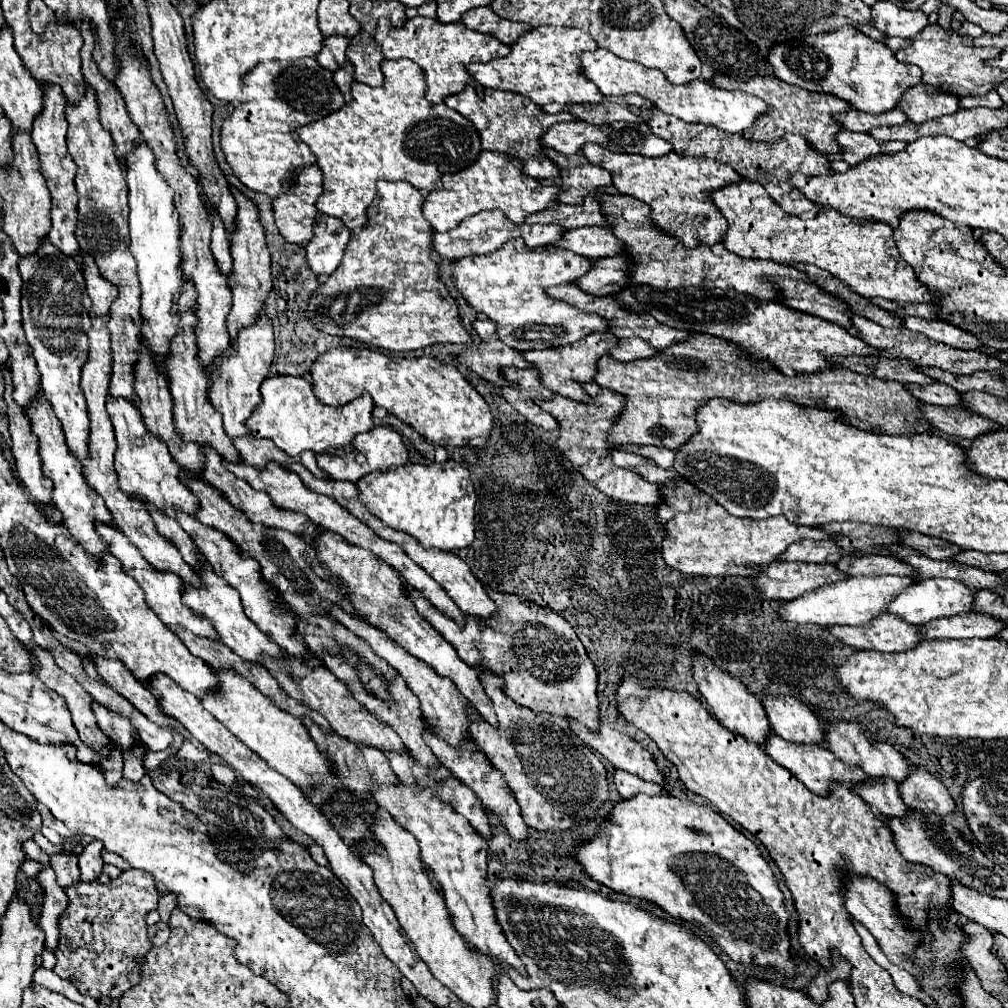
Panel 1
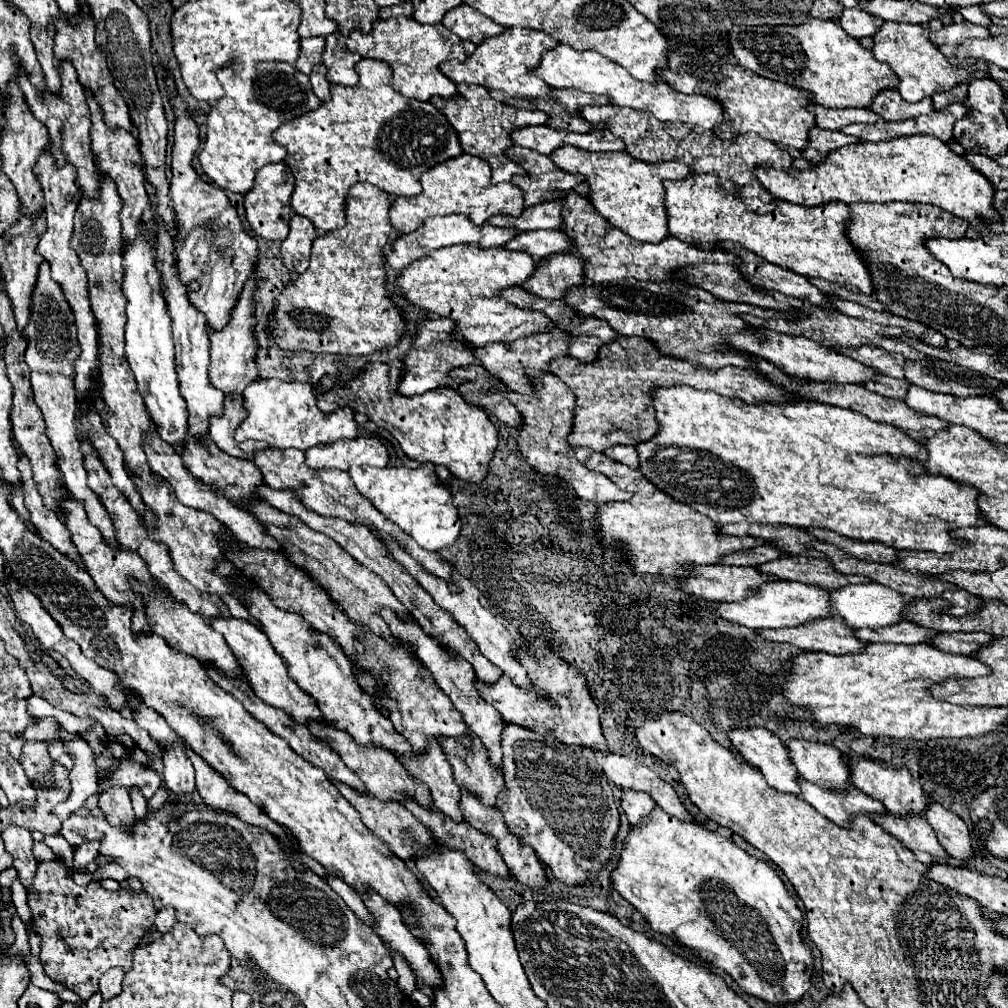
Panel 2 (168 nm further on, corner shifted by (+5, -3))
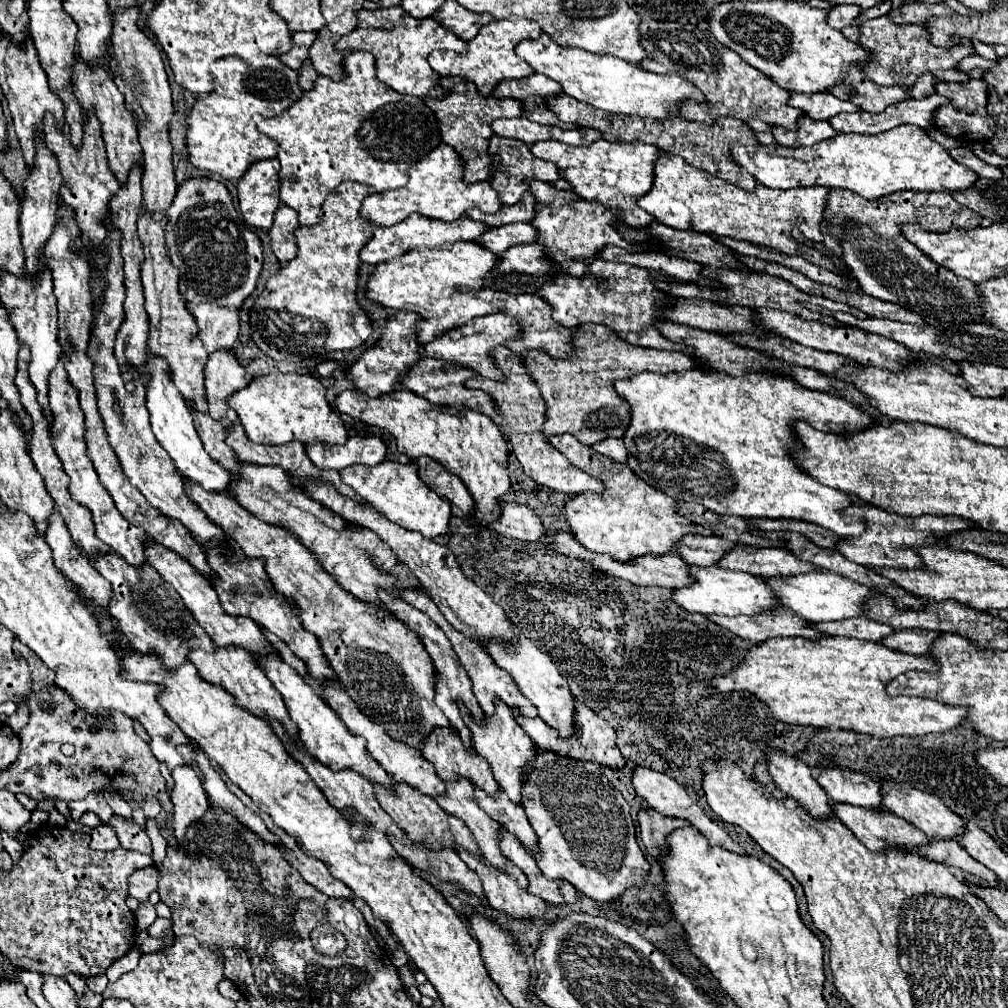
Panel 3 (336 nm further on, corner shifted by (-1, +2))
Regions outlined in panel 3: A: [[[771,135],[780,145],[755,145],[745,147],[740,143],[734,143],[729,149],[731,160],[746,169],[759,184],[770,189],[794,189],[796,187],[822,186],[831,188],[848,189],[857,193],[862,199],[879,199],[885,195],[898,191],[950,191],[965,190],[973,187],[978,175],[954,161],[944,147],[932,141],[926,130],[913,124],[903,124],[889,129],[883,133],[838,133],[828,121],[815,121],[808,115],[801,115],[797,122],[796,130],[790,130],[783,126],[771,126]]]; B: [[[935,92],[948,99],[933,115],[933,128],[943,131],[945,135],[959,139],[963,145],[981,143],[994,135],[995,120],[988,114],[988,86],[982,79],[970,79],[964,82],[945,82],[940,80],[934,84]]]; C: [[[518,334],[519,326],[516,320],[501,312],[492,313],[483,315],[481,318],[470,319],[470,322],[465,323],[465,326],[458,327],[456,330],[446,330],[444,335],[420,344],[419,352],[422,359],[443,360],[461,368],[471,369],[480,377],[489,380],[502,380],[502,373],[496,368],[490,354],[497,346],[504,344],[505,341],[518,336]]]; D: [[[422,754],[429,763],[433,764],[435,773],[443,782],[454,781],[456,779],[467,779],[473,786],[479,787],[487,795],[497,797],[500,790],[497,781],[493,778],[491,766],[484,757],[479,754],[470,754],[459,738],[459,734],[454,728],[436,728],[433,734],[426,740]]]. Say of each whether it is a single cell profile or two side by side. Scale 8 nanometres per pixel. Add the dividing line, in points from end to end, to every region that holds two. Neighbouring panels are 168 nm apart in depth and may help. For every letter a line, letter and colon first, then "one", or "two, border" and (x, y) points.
A: two, border (838, 133), (810, 145), (780, 145)
B: one
C: one
D: one

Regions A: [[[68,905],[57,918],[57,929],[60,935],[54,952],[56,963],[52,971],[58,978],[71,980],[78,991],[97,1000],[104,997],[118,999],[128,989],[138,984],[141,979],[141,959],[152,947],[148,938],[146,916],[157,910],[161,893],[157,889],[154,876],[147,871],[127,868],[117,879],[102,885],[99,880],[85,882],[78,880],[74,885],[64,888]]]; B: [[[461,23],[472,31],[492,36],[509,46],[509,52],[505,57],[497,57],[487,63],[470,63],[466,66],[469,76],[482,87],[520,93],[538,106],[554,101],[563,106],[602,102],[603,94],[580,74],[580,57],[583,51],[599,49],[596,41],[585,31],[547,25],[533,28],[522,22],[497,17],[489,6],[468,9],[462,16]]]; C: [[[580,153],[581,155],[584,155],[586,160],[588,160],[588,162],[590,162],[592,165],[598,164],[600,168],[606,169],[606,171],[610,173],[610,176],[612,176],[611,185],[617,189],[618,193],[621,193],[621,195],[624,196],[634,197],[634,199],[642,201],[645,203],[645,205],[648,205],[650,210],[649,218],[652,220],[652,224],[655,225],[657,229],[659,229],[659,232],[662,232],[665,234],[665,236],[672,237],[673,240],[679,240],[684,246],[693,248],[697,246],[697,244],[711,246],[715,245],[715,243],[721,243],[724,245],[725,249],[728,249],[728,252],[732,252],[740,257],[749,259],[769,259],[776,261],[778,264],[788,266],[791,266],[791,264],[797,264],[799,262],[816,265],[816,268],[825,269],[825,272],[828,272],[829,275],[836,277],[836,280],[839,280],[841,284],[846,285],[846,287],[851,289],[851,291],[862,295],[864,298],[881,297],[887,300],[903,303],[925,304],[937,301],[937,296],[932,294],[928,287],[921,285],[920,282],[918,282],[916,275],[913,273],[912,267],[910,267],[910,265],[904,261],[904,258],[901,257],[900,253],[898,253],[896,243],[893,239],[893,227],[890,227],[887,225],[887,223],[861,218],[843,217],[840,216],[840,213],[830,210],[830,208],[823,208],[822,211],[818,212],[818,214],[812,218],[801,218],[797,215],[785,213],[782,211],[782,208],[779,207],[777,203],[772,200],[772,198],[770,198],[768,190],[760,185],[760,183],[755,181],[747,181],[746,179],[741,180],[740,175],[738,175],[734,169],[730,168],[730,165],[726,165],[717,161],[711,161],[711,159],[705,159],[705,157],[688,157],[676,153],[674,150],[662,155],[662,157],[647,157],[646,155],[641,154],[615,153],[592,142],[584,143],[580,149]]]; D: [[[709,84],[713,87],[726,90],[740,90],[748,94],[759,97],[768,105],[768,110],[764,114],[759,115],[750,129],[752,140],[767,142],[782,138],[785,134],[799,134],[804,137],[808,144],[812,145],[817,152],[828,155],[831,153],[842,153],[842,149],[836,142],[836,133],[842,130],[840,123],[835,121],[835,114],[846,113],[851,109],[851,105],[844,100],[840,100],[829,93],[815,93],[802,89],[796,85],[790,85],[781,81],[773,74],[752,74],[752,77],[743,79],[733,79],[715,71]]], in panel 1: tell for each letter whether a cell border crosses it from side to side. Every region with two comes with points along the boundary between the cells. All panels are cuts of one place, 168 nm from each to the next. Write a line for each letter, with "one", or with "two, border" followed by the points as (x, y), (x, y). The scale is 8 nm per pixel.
A: one
B: two, border (532, 28), (526, 29), (511, 46)
C: two, border (740, 180), (721, 185), (708, 195), (724, 218), (725, 229), (720, 238), (721, 242)
D: one

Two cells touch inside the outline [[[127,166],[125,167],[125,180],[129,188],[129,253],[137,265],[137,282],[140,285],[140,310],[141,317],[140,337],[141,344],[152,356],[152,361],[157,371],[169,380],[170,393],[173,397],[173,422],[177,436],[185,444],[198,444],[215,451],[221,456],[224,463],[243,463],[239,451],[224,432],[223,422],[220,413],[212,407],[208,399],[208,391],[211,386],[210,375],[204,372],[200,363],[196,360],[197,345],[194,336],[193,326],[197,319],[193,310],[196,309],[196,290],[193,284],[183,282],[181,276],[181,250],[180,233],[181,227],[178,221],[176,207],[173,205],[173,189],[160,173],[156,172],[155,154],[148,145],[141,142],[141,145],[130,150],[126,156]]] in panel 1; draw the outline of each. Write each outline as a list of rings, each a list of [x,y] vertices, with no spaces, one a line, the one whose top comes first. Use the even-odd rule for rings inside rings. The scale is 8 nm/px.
[[[141,142],[141,145],[130,150],[126,156],[127,166],[125,167],[125,180],[129,188],[129,253],[137,265],[137,282],[140,285],[140,310],[141,317],[140,337],[141,344],[152,356],[152,361],[157,371],[163,376],[167,376],[167,366],[171,353],[171,344],[175,340],[180,324],[180,313],[178,300],[182,293],[181,276],[181,250],[180,233],[181,227],[178,221],[176,207],[173,205],[173,189],[160,173],[156,172],[155,154],[148,145]]]
[[[182,282],[182,293],[178,300],[180,324],[176,332],[175,340],[171,344],[171,353],[167,366],[170,393],[173,397],[173,422],[177,436],[185,444],[198,444],[207,447],[210,451],[215,451],[217,456],[221,456],[224,463],[240,464],[243,463],[239,451],[233,444],[233,440],[228,438],[224,432],[223,422],[220,413],[212,407],[208,399],[208,391],[211,386],[210,375],[204,372],[200,363],[196,360],[197,345],[194,336],[193,326],[197,319],[193,310],[196,309],[196,290],[193,284]]]

